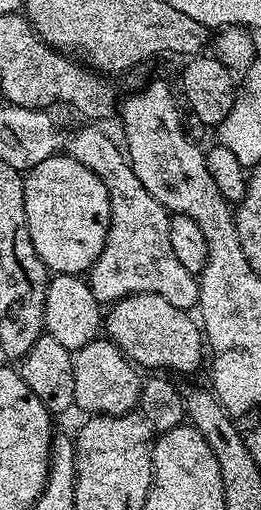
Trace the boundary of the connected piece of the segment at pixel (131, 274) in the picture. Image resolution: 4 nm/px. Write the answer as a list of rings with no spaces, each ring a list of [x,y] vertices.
[[[86,123],[83,125],[83,129],[76,130],[67,139],[65,152],[80,163],[84,163],[84,167],[88,167],[94,172],[110,192],[110,230],[108,231],[108,239],[100,251],[96,263],[88,271],[92,295],[96,295],[99,303],[110,303],[116,297],[116,294],[114,294],[114,281],[134,281],[133,288],[139,293],[155,293],[164,299],[168,299],[168,303],[172,303],[172,307],[187,311],[193,310],[198,300],[198,281],[195,274],[188,272],[180,264],[180,259],[176,259],[176,254],[172,252],[172,239],[168,239],[171,214],[160,202],[152,199],[152,195],[148,195],[144,183],[140,183],[140,179],[136,179],[136,171],[132,171],[130,162],[125,152],[120,148],[119,142],[117,145],[112,138],[105,137],[98,129],[93,129],[95,127],[93,124]]]

